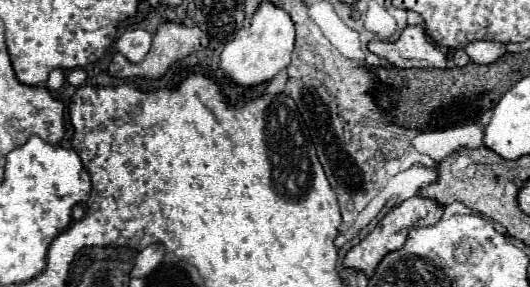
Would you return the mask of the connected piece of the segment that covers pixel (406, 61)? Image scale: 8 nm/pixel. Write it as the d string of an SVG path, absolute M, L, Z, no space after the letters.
M407 25L395 41L371 41L371 53L389 61L397 69L411 67L447 67L447 57L431 43L423 25Z

